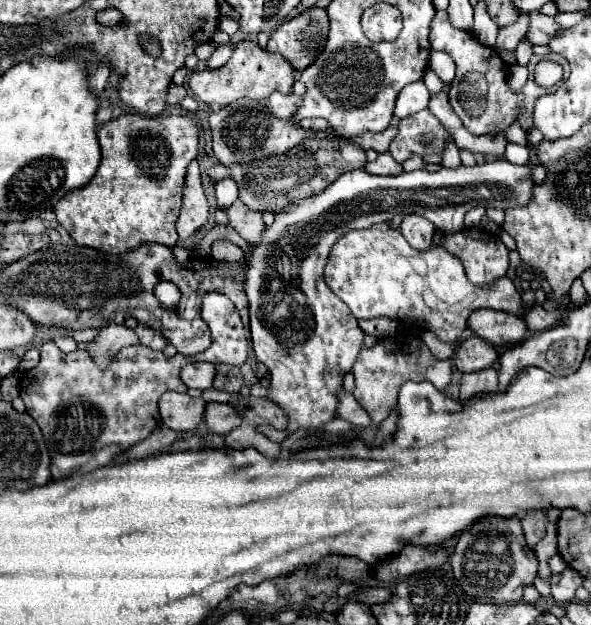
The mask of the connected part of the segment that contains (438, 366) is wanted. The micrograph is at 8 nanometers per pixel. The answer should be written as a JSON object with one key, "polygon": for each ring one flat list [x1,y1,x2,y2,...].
{"polygon":[[395,336,387,340,379,340,371,348,363,348,353,364,353,376,355,376,355,400,361,404,363,410,369,412,375,426,379,426,395,408,399,390,409,380,429,380,439,390,443,390,451,380,451,362,449,360,435,360,425,346,421,338,409,336]]}

